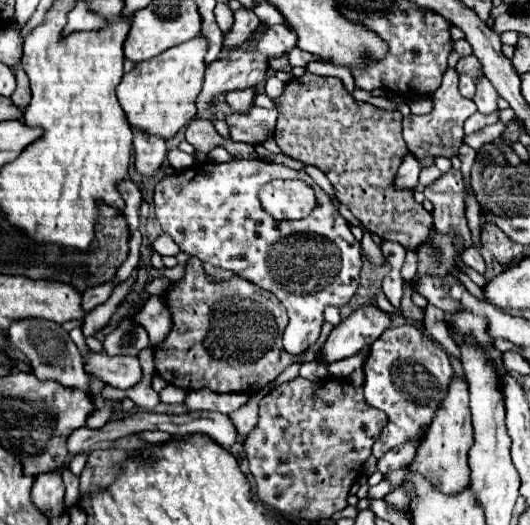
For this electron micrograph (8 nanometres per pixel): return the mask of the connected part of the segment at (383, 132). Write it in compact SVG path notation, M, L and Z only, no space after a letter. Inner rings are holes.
M315 74L291 78L289 82L285 82L283 94L277 96L273 102L279 110L275 142L287 156L321 168L337 190L337 198L363 222L367 230L377 234L381 240L399 242L405 250L417 250L429 240L429 236L433 234L431 214L423 208L423 204L417 204L413 200L413 190L401 192L393 188L393 176L401 166L405 154L409 154L401 136L401 112L379 110L369 102L359 102L343 88L343 82L339 78Z

